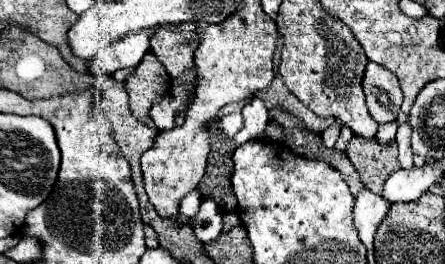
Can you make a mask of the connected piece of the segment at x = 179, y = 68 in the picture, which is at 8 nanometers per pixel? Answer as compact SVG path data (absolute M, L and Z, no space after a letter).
M160 29L160 33L152 37L152 53L160 57L162 65L168 69L168 75L176 79L180 77L180 73L184 73L184 69L192 69L198 41L200 37L192 41L192 45L184 45L184 41L180 43L180 37L176 37L172 29Z

